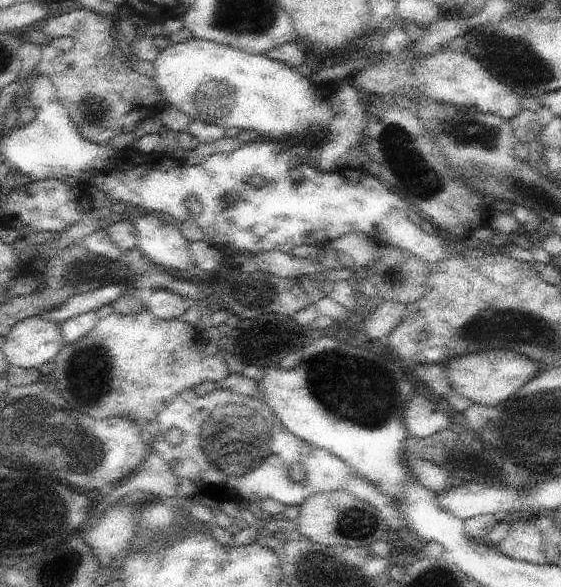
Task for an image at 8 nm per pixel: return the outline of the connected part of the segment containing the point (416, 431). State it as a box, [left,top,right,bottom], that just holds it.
[405,393,449,439]

